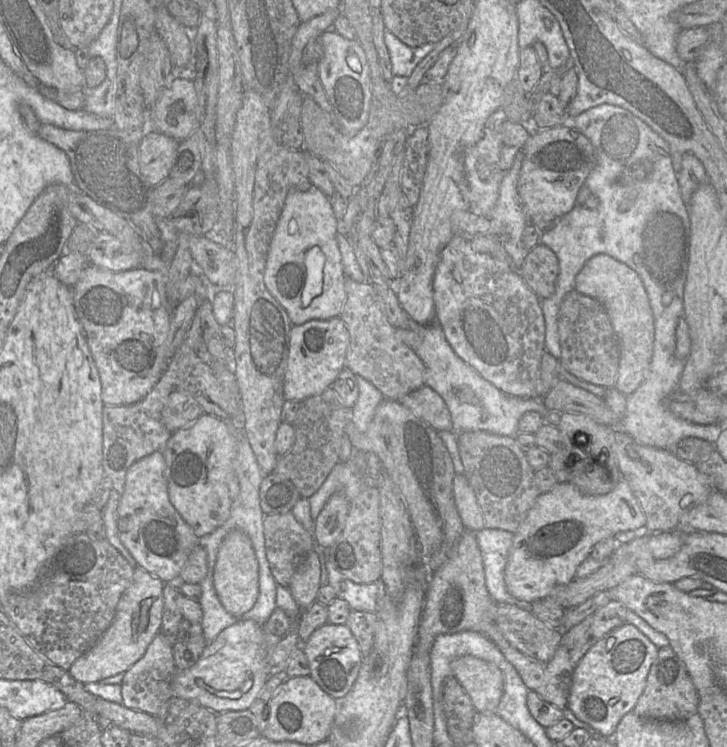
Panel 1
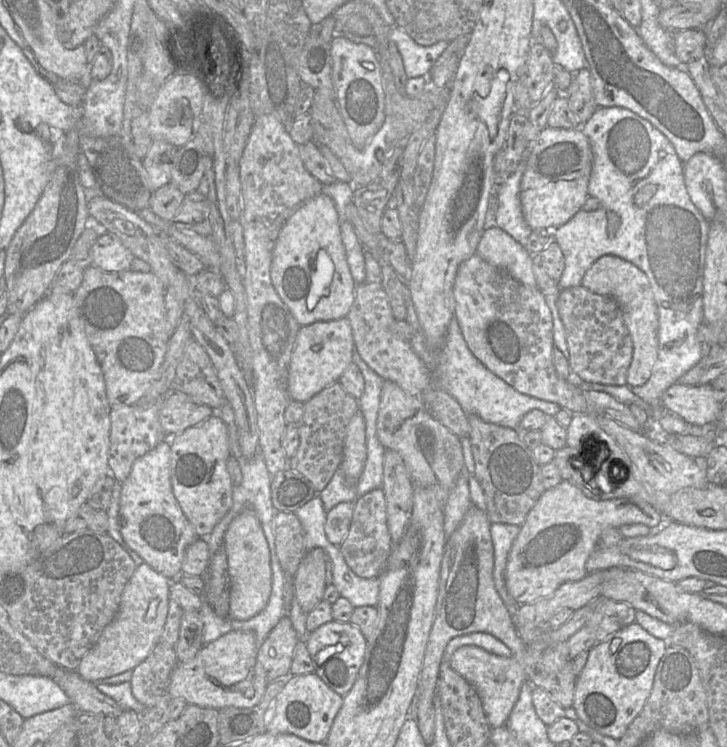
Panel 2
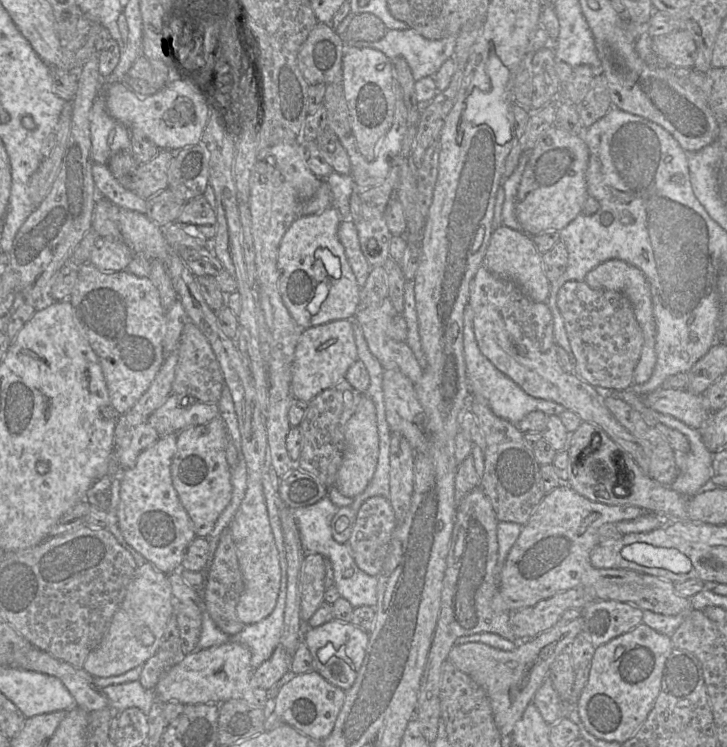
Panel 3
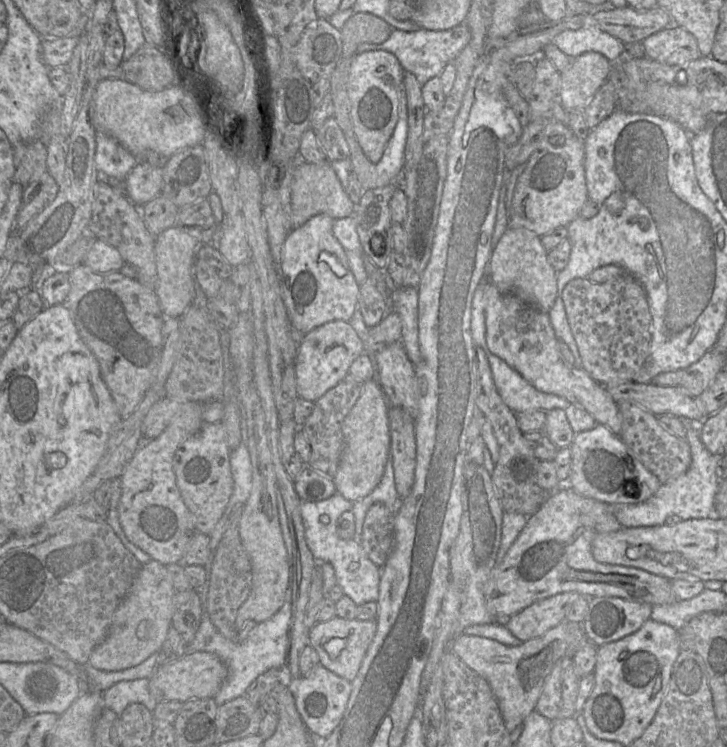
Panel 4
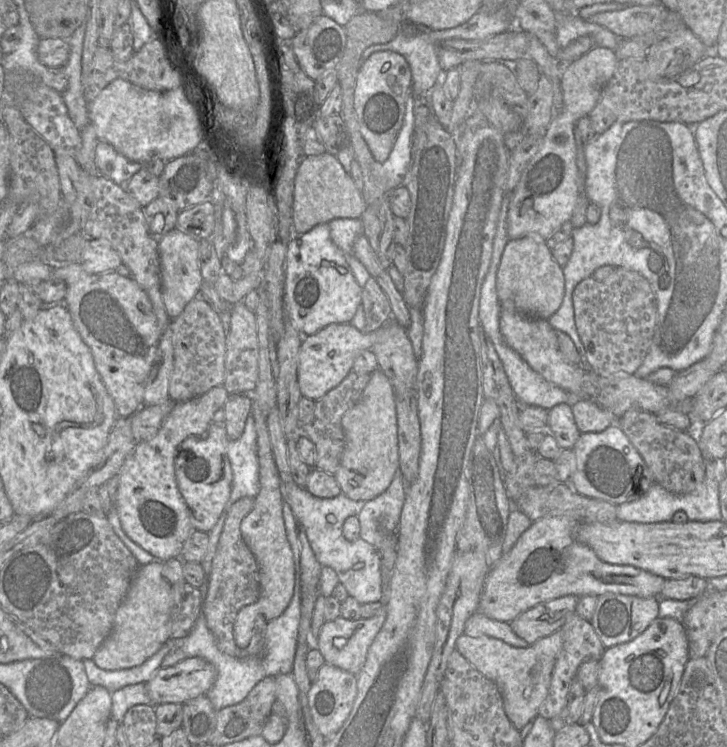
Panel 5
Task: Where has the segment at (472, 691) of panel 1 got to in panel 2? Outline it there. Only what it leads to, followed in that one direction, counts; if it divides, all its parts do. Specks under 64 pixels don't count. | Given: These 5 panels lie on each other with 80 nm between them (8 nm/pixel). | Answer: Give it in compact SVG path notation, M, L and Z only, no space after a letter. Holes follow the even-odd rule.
M466 645L454 652L450 666L476 690L490 727L505 726L519 698L521 687L527 681L521 663L514 657L501 657L477 646Z

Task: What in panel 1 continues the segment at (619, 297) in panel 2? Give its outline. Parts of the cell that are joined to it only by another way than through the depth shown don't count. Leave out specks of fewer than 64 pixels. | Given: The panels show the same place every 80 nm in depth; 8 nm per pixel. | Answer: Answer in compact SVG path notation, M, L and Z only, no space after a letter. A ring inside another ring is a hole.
M598 254L577 274L574 290L596 299L606 309L621 348L614 388L628 396L645 380L653 353L654 317L642 280L626 264L609 255Z

